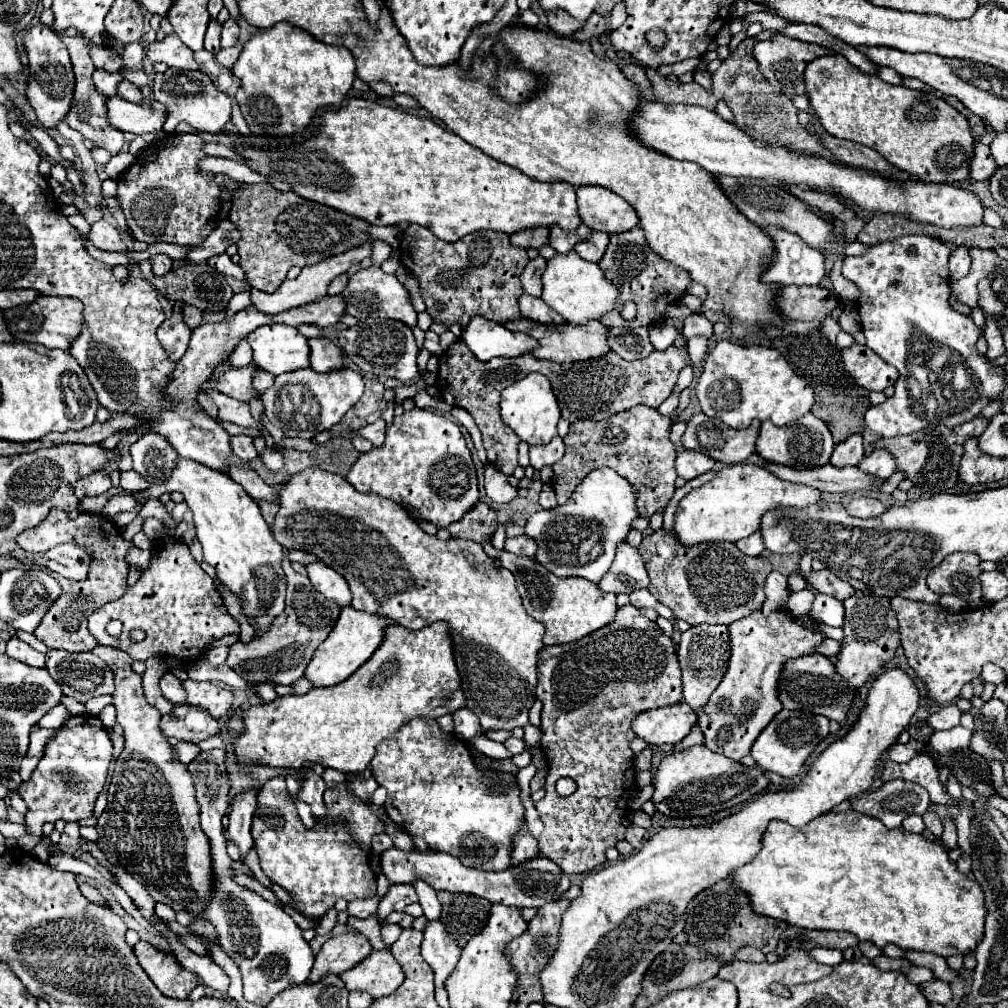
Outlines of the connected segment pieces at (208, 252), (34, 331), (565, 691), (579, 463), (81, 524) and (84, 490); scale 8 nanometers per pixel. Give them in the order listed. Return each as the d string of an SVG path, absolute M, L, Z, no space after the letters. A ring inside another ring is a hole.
M221 220L217 224L217 228L209 234L209 238L205 238L205 242L201 246L195 246L187 254L187 260L189 262L203 262L215 254L223 254L225 248L231 244L237 244L239 238L241 238L241 232L237 232L237 226L233 226L231 220Z
M43 296L37 298L33 304L25 306L15 306L5 310L5 322L9 332L15 336L19 342L35 342L43 344L45 348L53 350L69 350L73 338L81 332L81 322L83 322L83 306L79 298L53 298L53 296Z
M627 604L623 608L617 610L617 616L611 624L603 626L601 630L577 640L577 642L571 642L571 644L561 644L561 646L545 646L541 652L539 652L539 682L537 682L537 690L535 690L537 698L543 702L543 738L541 738L541 748L547 756L547 766L549 766L549 772L547 772L547 782L545 782L545 796L535 804L539 816L541 816L541 822L545 824L545 830L541 832L541 836L537 838L539 840L539 852L553 860L565 874L583 874L583 872L589 872L597 866L601 866L605 862L605 850L615 846L617 842L625 840L625 824L623 820L627 818L629 814L629 802L631 802L631 796L637 792L637 784L635 784L635 768L633 768L633 750L631 750L631 740L637 738L637 734L633 734L633 728L631 728L631 722L633 718L637 718L637 714L649 710L649 708L661 708L661 706L671 706L671 704L677 704L683 700L683 686L681 686L681 668L679 668L679 660L677 660L677 650L675 650L675 642L651 620L647 620L635 606ZM563 776L569 776L577 782L577 792L567 796L567 798L561 798L557 792L555 792L555 782Z
M633 406L601 422L577 420L571 424L565 440L565 456L553 464L551 486L557 494L557 502L565 504L573 490L581 484L587 472L609 466L617 474L633 482L641 496L645 496L645 506L637 506L639 514L651 518L657 510L663 510L671 496L675 494L675 458L677 446L671 442L671 418L659 414L649 406Z
M53 510L47 520L43 520L37 528L25 530L17 536L17 544L23 550L49 550L53 544L59 542L75 542L83 548L89 548L91 552L91 580L81 580L75 584L75 588L65 588L65 594L49 608L45 618L35 630L35 636L47 646L67 652L89 652L97 646L97 640L87 632L87 618L93 610L103 606L109 600L115 600L125 594L127 588L127 572L129 564L125 560L125 552L131 548L133 542L125 542L120 529L101 514L89 514L83 512L75 520L71 520L65 512Z
M95 472L91 476L85 476L81 478L77 484L75 484L75 496L81 500L81 498L87 498L87 496L99 496L103 492L107 492L111 488L111 480L109 476L105 476L103 472Z

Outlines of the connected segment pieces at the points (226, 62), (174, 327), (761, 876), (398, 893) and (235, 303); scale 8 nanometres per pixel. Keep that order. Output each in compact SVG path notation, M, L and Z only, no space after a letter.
M233 46L231 48L227 49L221 49L215 56L217 56L217 60L225 66L225 68L232 68L234 63L237 61L241 50L242 46Z
M177 302L173 308L173 316L165 320L157 330L157 338L161 346L165 346L165 352L169 354L169 358L173 358L173 364L177 364L181 356L185 356L185 350L189 346L189 336L191 336L191 328L185 322L181 322L183 320L181 308L183 304Z
M847 810L821 814L805 828L793 828L787 822L773 820L761 844L761 852L729 876L731 886L747 894L751 908L761 916L799 928L849 932L861 942L873 942L877 948L895 944L905 950L925 950L943 958L969 954L983 938L985 906L981 886L957 872L945 846L925 840L921 834L911 834L905 828L889 830L873 816Z
M391 884L389 892L381 898L379 902L379 912L377 912L377 920L379 926L385 924L387 916L395 910L403 910L407 904L417 902L417 894L413 890L413 886L401 886L401 884Z
M249 292L235 294L235 296L231 298L231 302L229 302L227 310L225 310L225 318L223 318L223 320L231 318L231 314L233 314L233 312L239 312L241 308L247 308L247 306L249 306Z

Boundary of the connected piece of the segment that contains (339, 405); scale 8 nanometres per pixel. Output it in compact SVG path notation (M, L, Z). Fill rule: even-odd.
M311 368L287 372L275 378L275 384L261 396L269 422L281 428L289 438L313 438L337 424L349 408L363 396L363 378L349 368L317 374Z

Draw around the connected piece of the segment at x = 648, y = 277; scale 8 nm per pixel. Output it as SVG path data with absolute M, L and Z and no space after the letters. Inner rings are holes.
M637 226L633 230L621 232L621 234L611 234L609 236L609 246L599 262L599 268L605 272L605 278L621 290L621 296L617 298L617 308L619 304L625 304L627 300L633 300L637 304L637 316L635 320L623 320L621 314L605 314L601 322L605 326L651 326L653 322L659 322L665 318L667 306L679 304L681 298L687 294L687 286L691 282L689 274L671 262L663 260L657 256L651 246L645 240L645 232Z

